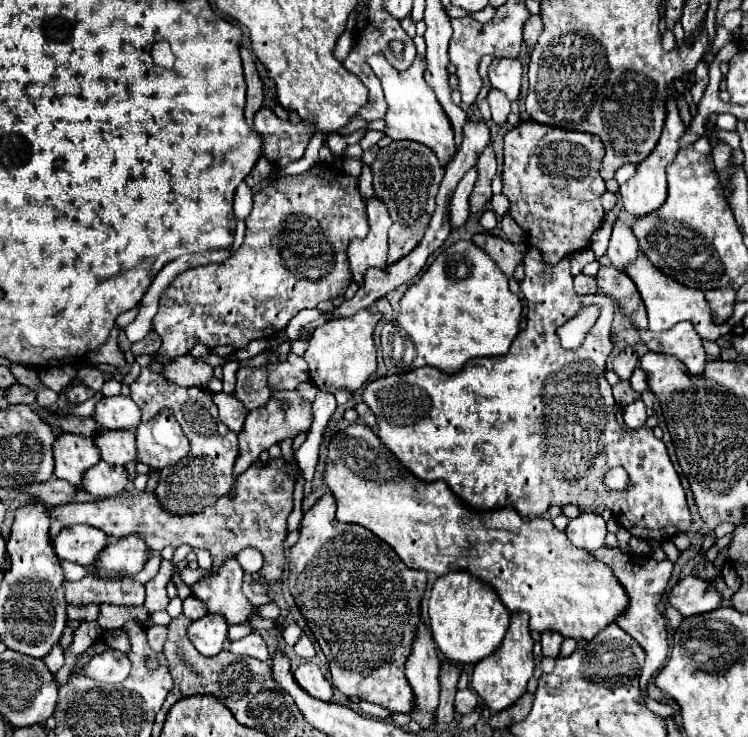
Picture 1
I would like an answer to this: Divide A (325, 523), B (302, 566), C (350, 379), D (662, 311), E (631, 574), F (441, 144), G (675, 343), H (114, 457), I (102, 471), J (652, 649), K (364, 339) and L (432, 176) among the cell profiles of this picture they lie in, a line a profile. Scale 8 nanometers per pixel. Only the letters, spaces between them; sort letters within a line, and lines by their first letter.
A B
C K
D
E J
F
G
H
I
L

